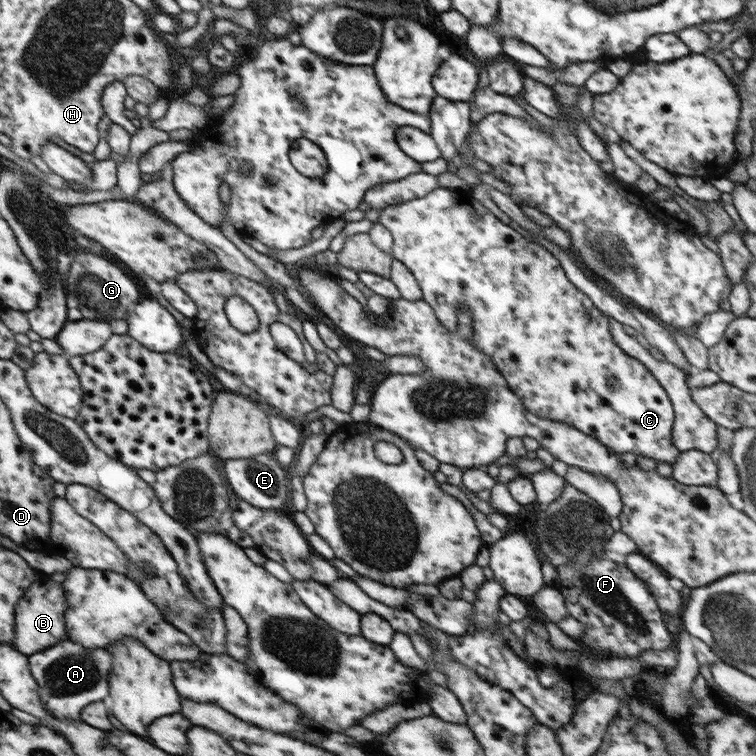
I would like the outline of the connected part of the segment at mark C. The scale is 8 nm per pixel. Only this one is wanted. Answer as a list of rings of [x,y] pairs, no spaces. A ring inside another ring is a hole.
[[[440,186],[422,198],[413,198],[408,202],[401,202],[400,204],[383,208],[380,211],[377,222],[383,224],[391,232],[393,236],[393,251],[391,252],[393,258],[399,260],[406,265],[406,268],[410,269],[415,280],[418,281],[424,302],[434,310],[434,314],[440,320],[441,325],[444,325],[448,331],[454,332],[458,327],[456,320],[458,307],[464,305],[470,311],[473,336],[468,339],[468,342],[476,350],[480,350],[480,352],[490,356],[490,360],[494,361],[496,368],[504,375],[509,387],[522,400],[522,404],[528,412],[542,419],[550,419],[566,423],[566,425],[572,425],[580,432],[597,438],[604,446],[608,447],[609,452],[614,454],[624,455],[631,452],[637,456],[646,456],[646,458],[651,458],[652,460],[674,464],[681,452],[673,443],[672,428],[675,412],[665,388],[644,364],[626,354],[622,348],[616,345],[609,329],[610,321],[608,321],[608,316],[598,310],[590,301],[590,298],[570,282],[566,277],[561,262],[548,249],[543,245],[538,245],[538,243],[529,242],[515,229],[502,223],[490,209],[487,209],[476,199],[470,197],[469,193],[465,195],[454,189]]]

